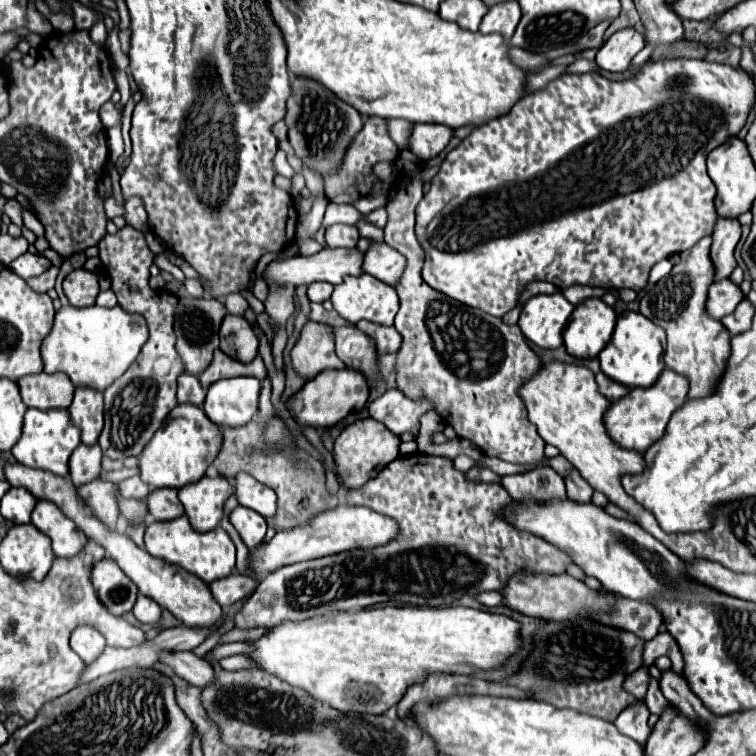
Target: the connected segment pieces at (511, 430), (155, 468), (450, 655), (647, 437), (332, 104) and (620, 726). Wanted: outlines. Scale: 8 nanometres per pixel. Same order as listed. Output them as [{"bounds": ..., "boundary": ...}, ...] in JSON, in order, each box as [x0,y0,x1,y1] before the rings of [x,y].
[{"bounds":[385,170,571,474],"boundary":[[[421,170],[415,174],[401,174],[397,180],[397,192],[395,198],[387,202],[387,224],[385,224],[385,242],[399,250],[407,258],[407,266],[403,270],[403,276],[397,280],[395,290],[401,298],[401,308],[395,316],[395,328],[403,338],[403,344],[397,352],[397,388],[411,400],[429,400],[435,406],[435,412],[457,432],[459,438],[471,440],[485,456],[495,456],[511,464],[523,464],[523,466],[535,466],[539,462],[549,464],[555,472],[567,474],[571,464],[563,458],[547,458],[543,454],[543,438],[537,434],[537,428],[531,426],[527,420],[527,410],[521,398],[517,396],[517,388],[531,376],[531,372],[537,372],[539,358],[531,350],[527,338],[523,338],[523,332],[517,324],[509,326],[503,322],[503,318],[491,316],[479,308],[471,308],[465,304],[459,304],[441,292],[429,288],[421,278],[421,266],[423,266],[423,250],[415,238],[415,206],[423,198],[423,178]]]},{"bounds":[139,404,221,490],"boundary":[[[179,404],[167,416],[163,428],[155,432],[147,448],[139,454],[139,476],[151,490],[157,488],[183,488],[203,478],[207,466],[215,460],[221,448],[221,432],[207,418],[207,414],[193,404]]]},{"bounds":[245,606,519,714],"boundary":[[[463,606],[363,608],[357,612],[333,612],[327,616],[315,616],[301,622],[285,620],[273,626],[259,640],[247,640],[253,646],[253,652],[247,652],[245,656],[251,658],[259,670],[271,672],[271,676],[279,676],[279,680],[295,688],[303,688],[311,698],[325,700],[325,704],[331,704],[335,710],[383,714],[401,700],[407,686],[425,680],[425,676],[431,672],[473,674],[477,670],[501,666],[507,656],[519,648],[517,632],[519,624],[507,616]]]},{"bounds":[603,368,689,454],"boundary":[[[665,368],[653,386],[633,388],[627,396],[615,400],[607,408],[603,422],[605,422],[609,438],[621,448],[635,450],[635,452],[643,454],[653,442],[657,442],[665,434],[665,426],[667,426],[671,414],[677,408],[681,408],[683,402],[687,400],[687,390],[689,390],[687,378]]]},{"bounds":[285,76,363,174],"boundary":[[[291,76],[291,86],[293,94],[287,100],[285,116],[285,122],[289,126],[289,142],[295,148],[295,154],[303,160],[303,164],[319,174],[325,174],[339,164],[349,142],[363,128],[363,116],[315,80]]]},{"bounds":[613,700,651,746],"boundary":[[[639,700],[637,704],[625,708],[617,720],[613,722],[617,726],[617,730],[629,738],[633,738],[637,744],[645,746],[647,744],[647,736],[651,734],[651,728],[647,726],[647,718],[649,718],[649,710],[645,706],[643,700]]]}]

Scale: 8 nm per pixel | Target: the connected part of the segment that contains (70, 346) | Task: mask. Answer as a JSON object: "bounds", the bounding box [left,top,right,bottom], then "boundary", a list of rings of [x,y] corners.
{"bounds":[41,306,149,392],"boundary":[[[65,306],[55,314],[55,324],[49,336],[43,340],[41,356],[47,374],[65,372],[73,386],[87,386],[103,392],[135,362],[147,338],[149,328],[145,318],[141,314],[125,312],[121,306]]]}

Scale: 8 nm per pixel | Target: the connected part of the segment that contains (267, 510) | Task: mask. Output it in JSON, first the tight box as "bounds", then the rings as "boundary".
{"bounds":[235,474,277,518],"boundary":[[[237,474],[235,478],[235,494],[241,506],[259,512],[265,518],[273,518],[277,510],[277,496],[271,488],[259,484],[249,474]]]}

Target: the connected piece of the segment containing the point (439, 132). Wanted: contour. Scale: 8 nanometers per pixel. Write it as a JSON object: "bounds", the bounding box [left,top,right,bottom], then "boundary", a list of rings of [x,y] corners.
{"bounds":[409,124,453,160],"boundary":[[[413,124],[409,136],[409,150],[421,158],[429,160],[437,156],[453,138],[453,130],[439,124]]]}

